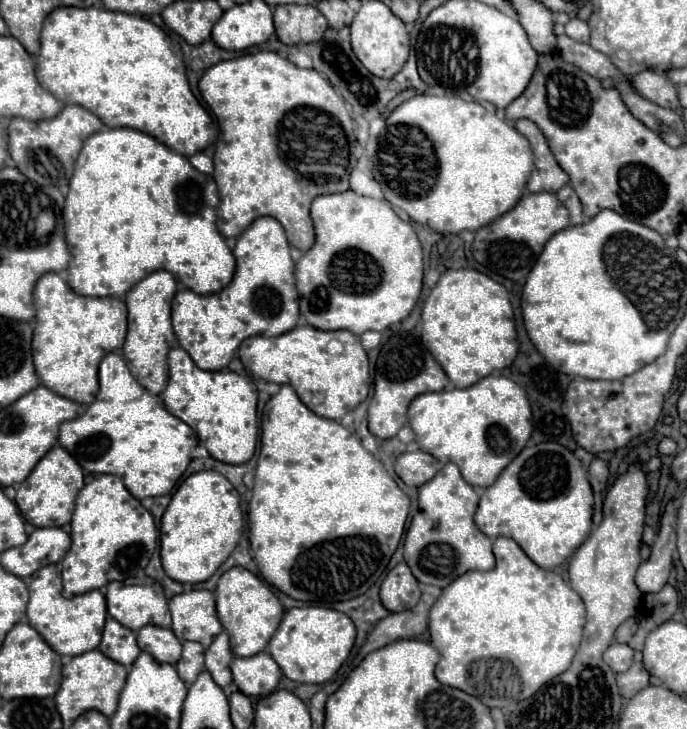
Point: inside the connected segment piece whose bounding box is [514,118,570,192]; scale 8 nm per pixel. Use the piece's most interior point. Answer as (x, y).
(547, 175)

